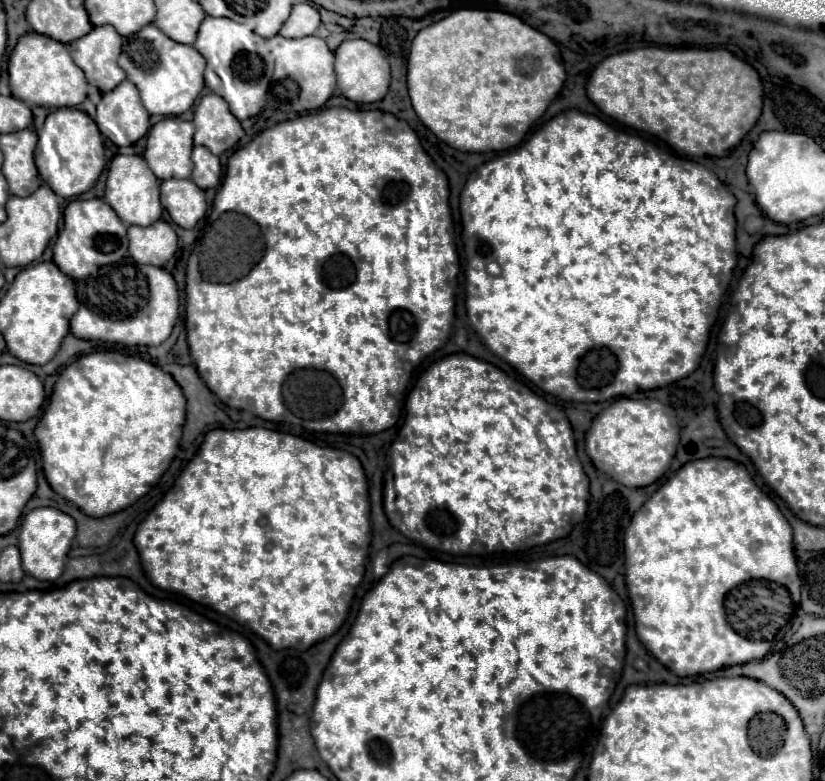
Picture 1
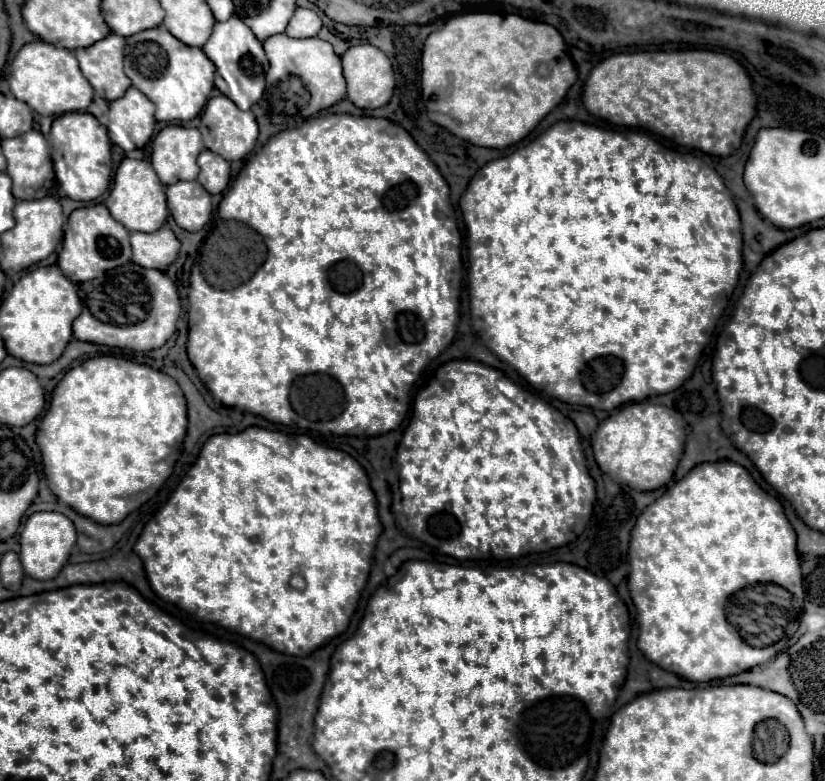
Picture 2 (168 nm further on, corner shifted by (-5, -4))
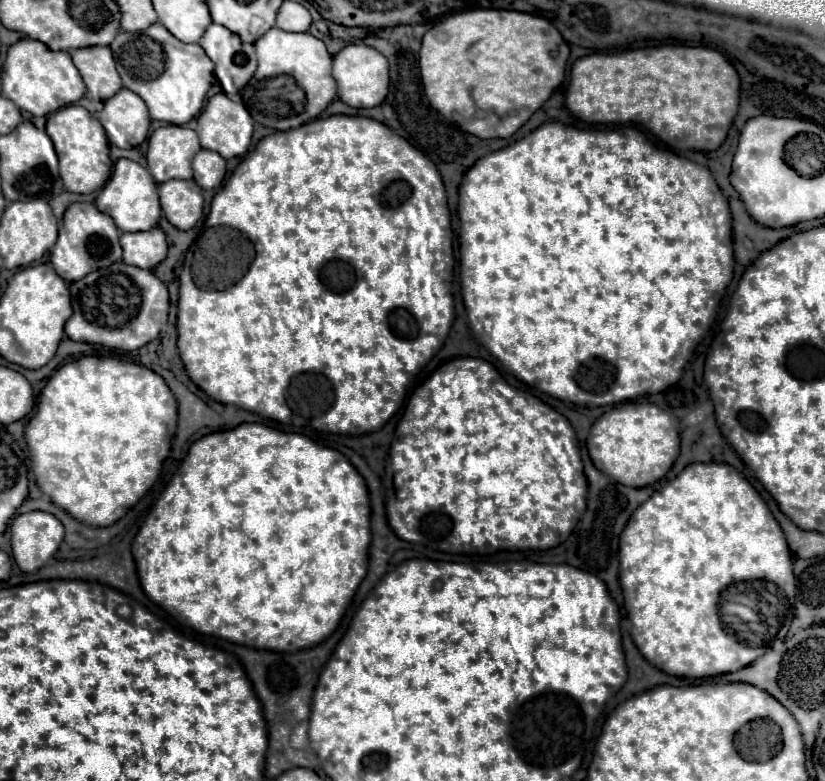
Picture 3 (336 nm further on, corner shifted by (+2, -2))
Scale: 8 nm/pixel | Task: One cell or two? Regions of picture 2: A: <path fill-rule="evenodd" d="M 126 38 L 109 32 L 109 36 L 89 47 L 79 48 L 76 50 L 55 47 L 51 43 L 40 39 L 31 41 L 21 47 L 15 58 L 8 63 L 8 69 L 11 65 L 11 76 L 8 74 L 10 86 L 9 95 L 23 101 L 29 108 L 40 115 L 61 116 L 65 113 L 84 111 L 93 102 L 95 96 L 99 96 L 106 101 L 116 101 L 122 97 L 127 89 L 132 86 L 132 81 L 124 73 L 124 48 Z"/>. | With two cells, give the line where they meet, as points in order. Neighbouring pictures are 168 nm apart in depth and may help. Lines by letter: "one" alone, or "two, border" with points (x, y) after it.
A: two, border (74, 50), (74, 57), (80, 73), (92, 86), (95, 95)

